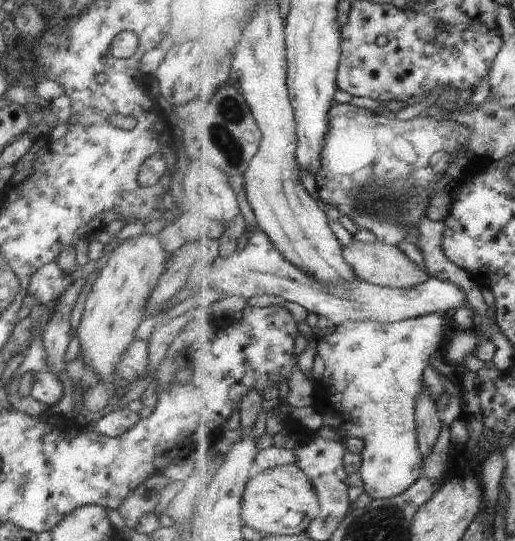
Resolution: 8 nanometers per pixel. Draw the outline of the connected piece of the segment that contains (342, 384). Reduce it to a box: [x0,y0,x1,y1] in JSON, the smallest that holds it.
[312,311,452,500]

